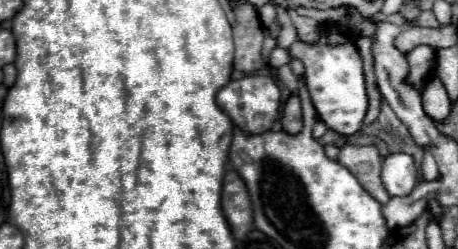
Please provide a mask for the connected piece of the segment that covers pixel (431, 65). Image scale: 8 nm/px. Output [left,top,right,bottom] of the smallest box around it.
[405,45,435,89]

